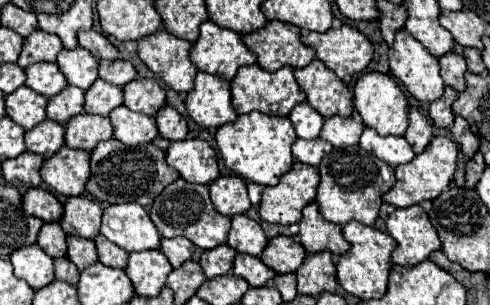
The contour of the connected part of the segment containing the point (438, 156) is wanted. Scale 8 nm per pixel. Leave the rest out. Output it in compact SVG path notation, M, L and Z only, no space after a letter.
M446 136L432 138L432 142L428 144L428 148L422 154L418 154L412 162L396 168L396 184L388 194L382 196L382 200L396 208L408 208L408 206L420 204L424 200L438 198L454 178L456 160L458 160L458 146L450 138L446 138Z

